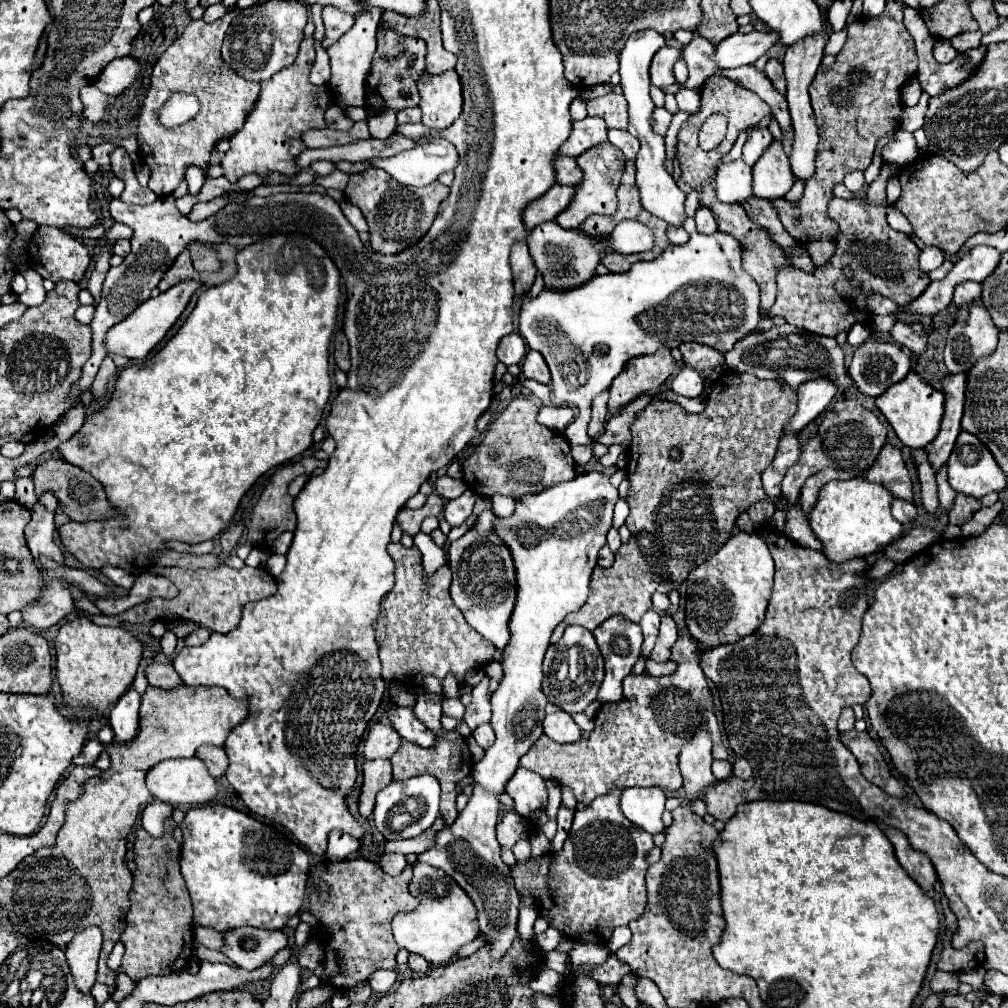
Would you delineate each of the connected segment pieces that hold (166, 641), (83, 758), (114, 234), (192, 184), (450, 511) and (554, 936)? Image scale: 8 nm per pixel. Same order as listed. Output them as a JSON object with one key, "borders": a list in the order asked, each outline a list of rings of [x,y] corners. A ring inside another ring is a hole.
{"borders":[[[[167,630],[167,632],[163,634],[163,638],[161,638],[161,648],[163,648],[163,652],[165,652],[165,656],[167,656],[169,660],[173,660],[175,646],[177,646],[177,636],[175,636],[171,630]]],[[[91,738],[91,740],[87,740],[87,742],[83,744],[81,754],[73,758],[73,764],[75,764],[75,766],[91,766],[91,764],[99,758],[99,754],[101,754],[103,750],[105,750],[105,746],[103,746],[97,738]]],[[[113,224],[111,230],[103,237],[103,239],[108,240],[111,244],[117,242],[117,240],[121,240],[121,238],[125,238],[125,240],[133,238],[133,230],[129,226],[125,226],[125,224]]],[[[191,166],[187,172],[185,172],[185,178],[187,178],[187,182],[189,182],[189,194],[191,196],[197,196],[199,194],[199,190],[201,190],[201,186],[203,186],[203,182],[205,182],[205,172],[201,172],[203,168],[199,168],[199,166]]],[[[467,490],[463,496],[459,496],[459,498],[455,498],[455,500],[449,500],[449,502],[445,504],[443,516],[447,518],[447,522],[449,522],[451,526],[461,526],[461,524],[467,520],[467,516],[471,514],[475,500],[477,500],[477,494],[475,494],[473,490]]],[[[547,928],[543,934],[535,934],[535,944],[543,952],[555,950],[555,946],[559,944],[559,940],[561,940],[561,934],[555,932],[555,928]]]]}

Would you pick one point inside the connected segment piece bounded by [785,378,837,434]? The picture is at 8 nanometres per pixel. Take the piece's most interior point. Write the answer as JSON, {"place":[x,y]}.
{"place":[814,396]}

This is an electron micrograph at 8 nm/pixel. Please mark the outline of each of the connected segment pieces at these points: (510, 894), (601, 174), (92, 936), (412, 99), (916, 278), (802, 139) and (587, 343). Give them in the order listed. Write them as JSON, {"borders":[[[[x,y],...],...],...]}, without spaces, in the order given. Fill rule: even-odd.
{"borders":[[[[585,472],[577,476],[575,480],[561,482],[557,486],[551,486],[537,494],[525,494],[515,502],[515,512],[511,518],[497,518],[493,522],[493,532],[505,542],[509,548],[513,562],[515,562],[515,578],[517,578],[517,600],[513,614],[509,618],[509,632],[511,640],[503,650],[501,666],[503,666],[503,678],[499,682],[499,688],[491,694],[493,704],[493,718],[491,728],[497,736],[495,744],[485,752],[485,758],[475,764],[473,768],[473,796],[465,810],[457,816],[457,820],[451,826],[445,826],[437,834],[437,842],[431,850],[419,856],[419,862],[433,864],[441,870],[445,870],[473,900],[477,908],[477,922],[479,930],[485,936],[485,944],[491,946],[491,958],[501,960],[509,946],[513,944],[517,936],[517,916],[519,916],[519,894],[515,890],[513,878],[509,874],[509,866],[501,860],[499,854],[499,842],[495,838],[495,826],[499,820],[499,800],[497,794],[505,792],[507,780],[513,776],[513,772],[519,766],[519,758],[531,748],[531,744],[543,734],[543,718],[545,718],[545,706],[547,698],[541,690],[543,682],[543,670],[541,662],[545,656],[545,650],[549,646],[549,638],[553,628],[569,614],[577,612],[589,594],[589,578],[597,564],[597,552],[605,544],[605,536],[611,528],[613,518],[613,506],[619,498],[617,488],[609,484],[609,478],[599,472]]],[[[605,142],[597,148],[591,148],[589,152],[583,152],[581,156],[577,156],[577,166],[583,172],[583,180],[575,186],[575,194],[573,200],[569,202],[569,206],[555,218],[555,222],[561,228],[573,230],[579,224],[583,224],[591,214],[605,214],[611,216],[613,212],[613,196],[619,188],[619,180],[621,180],[621,164],[625,164],[625,156],[621,156],[619,148],[613,148],[613,144]]],[[[87,928],[85,932],[79,932],[69,946],[65,948],[69,970],[73,972],[75,986],[81,994],[89,994],[95,984],[95,972],[97,972],[97,960],[101,952],[101,930],[99,928]]],[[[379,24],[377,28],[377,50],[373,54],[371,70],[367,76],[367,92],[365,104],[373,112],[387,110],[405,110],[409,106],[419,104],[417,80],[425,72],[425,42],[409,36],[397,34],[393,28]]],[[[891,162],[881,166],[879,176],[867,188],[863,198],[833,198],[829,202],[829,216],[837,220],[841,228],[837,256],[833,256],[833,264],[829,264],[829,268],[815,268],[815,274],[805,274],[791,264],[783,268],[777,276],[777,300],[771,308],[773,316],[783,316],[789,324],[819,336],[837,336],[839,332],[849,332],[855,322],[869,320],[865,300],[873,290],[901,308],[923,294],[931,280],[919,268],[917,244],[909,234],[893,230],[885,220],[885,184],[895,170],[897,164]],[[841,268],[853,268],[855,280],[845,282]]],[[[817,34],[817,36],[807,36],[805,40],[799,40],[795,44],[791,44],[785,52],[785,80],[787,80],[787,102],[789,102],[789,112],[791,112],[791,122],[793,122],[793,150],[791,150],[791,170],[799,180],[807,180],[809,176],[815,174],[815,156],[817,156],[817,142],[819,142],[819,134],[817,134],[817,124],[815,124],[815,114],[809,102],[809,84],[815,78],[817,72],[817,62],[821,62],[823,58],[823,48],[827,44],[825,40],[827,36]]],[[[717,230],[715,234],[705,236],[705,234],[697,234],[697,232],[695,232],[695,234],[691,234],[691,238],[689,238],[687,244],[679,244],[679,246],[669,244],[655,260],[651,260],[651,262],[635,262],[633,268],[629,268],[629,272],[623,272],[623,274],[613,274],[613,272],[609,272],[609,274],[605,274],[605,276],[593,276],[593,278],[589,280],[589,284],[577,286],[577,288],[573,288],[573,290],[569,290],[569,292],[553,292],[553,290],[549,290],[549,288],[543,288],[539,296],[535,296],[535,298],[523,298],[521,316],[519,316],[519,334],[525,338],[525,342],[527,342],[527,346],[529,346],[531,350],[539,350],[539,352],[543,354],[543,358],[545,358],[549,370],[551,370],[551,376],[553,376],[551,388],[553,388],[555,400],[557,400],[557,402],[571,402],[571,404],[575,404],[575,406],[579,408],[579,415],[575,419],[575,427],[567,427],[564,431],[564,435],[571,445],[587,445],[593,447],[593,453],[596,458],[600,458],[607,453],[608,447],[597,444],[589,437],[589,434],[587,434],[587,425],[589,424],[589,420],[591,420],[591,400],[593,400],[599,392],[603,392],[603,390],[607,390],[607,388],[611,386],[613,378],[625,368],[627,360],[637,358],[637,356],[645,356],[645,354],[653,354],[659,346],[677,348],[677,346],[683,344],[683,342],[699,342],[699,344],[711,346],[711,348],[715,348],[715,350],[719,350],[719,352],[729,352],[729,350],[735,346],[735,342],[739,342],[741,338],[745,338],[747,334],[751,334],[751,332],[757,328],[757,322],[759,322],[759,286],[757,286],[757,282],[743,270],[743,266],[741,266],[741,256],[743,256],[743,244],[741,244],[737,238],[733,238],[731,234],[725,234],[725,232],[719,232],[719,230]]]]}

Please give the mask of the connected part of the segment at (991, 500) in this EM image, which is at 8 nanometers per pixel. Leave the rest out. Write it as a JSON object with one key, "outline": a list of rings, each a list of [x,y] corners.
{"outline":[[[989,492],[983,498],[973,498],[973,496],[965,496],[965,494],[957,494],[955,498],[955,506],[949,512],[949,524],[953,526],[961,526],[965,524],[979,508],[983,506],[991,506],[997,502],[997,492]]]}

